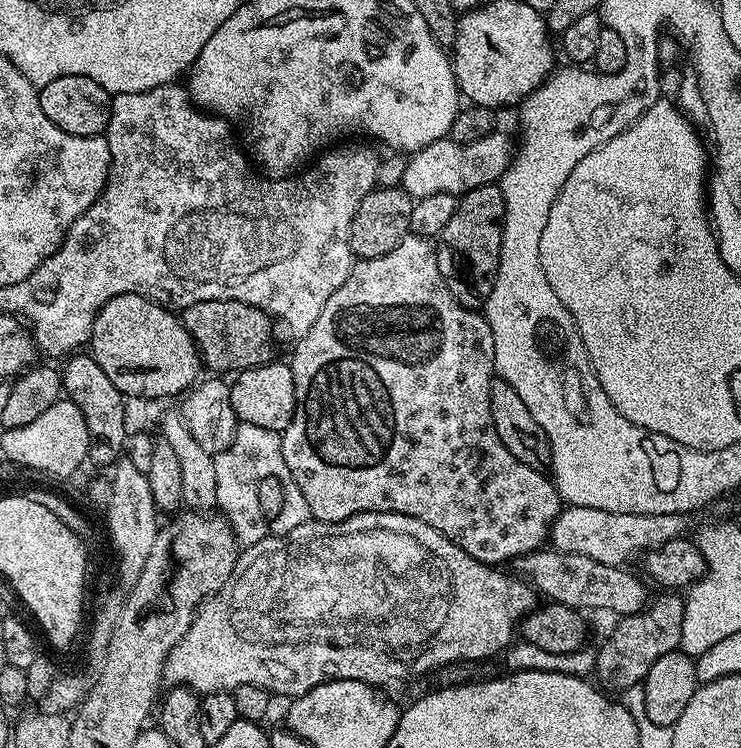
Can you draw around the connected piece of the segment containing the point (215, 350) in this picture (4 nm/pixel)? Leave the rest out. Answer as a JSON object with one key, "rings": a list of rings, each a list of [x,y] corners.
{"rings":[[[207,300],[194,302],[183,309],[182,319],[186,330],[194,338],[196,349],[200,352],[203,367],[212,374],[235,374],[245,372],[247,368],[254,368],[257,364],[267,364],[272,356],[272,327],[274,321],[267,312],[258,310],[246,302],[237,300]]]}

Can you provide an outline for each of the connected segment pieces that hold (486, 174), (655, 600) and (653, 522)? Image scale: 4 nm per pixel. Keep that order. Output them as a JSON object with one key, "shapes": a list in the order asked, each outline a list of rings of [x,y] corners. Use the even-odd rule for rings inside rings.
{"shapes":[[[[494,130],[478,142],[459,144],[450,138],[435,140],[424,148],[408,156],[406,174],[402,174],[402,187],[409,196],[416,200],[430,194],[445,192],[458,198],[465,192],[474,190],[483,184],[495,184],[510,166],[514,155],[514,140],[501,130]]],[[[664,590],[659,594],[661,596],[653,595],[641,612],[619,617],[612,633],[605,638],[604,645],[598,648],[594,676],[605,689],[624,692],[635,684],[636,687],[643,685],[650,666],[654,666],[662,654],[679,649],[685,597],[672,590]]],[[[565,507],[556,515],[552,524],[550,544],[557,552],[582,554],[586,558],[594,558],[594,562],[602,562],[606,566],[631,565],[631,560],[652,548],[662,546],[671,540],[681,539],[685,535],[684,520],[679,511],[670,514],[622,514],[601,508]]]]}

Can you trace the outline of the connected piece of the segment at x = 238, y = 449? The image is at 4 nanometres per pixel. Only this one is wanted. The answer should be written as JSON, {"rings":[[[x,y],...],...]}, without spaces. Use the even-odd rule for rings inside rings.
{"rings":[[[240,424],[234,442],[222,452],[214,454],[217,472],[218,498],[216,505],[225,515],[234,530],[236,544],[241,549],[256,545],[268,534],[268,518],[259,509],[258,485],[262,478],[282,476],[288,473],[285,456],[282,454],[281,433],[265,430],[260,426]]]}

